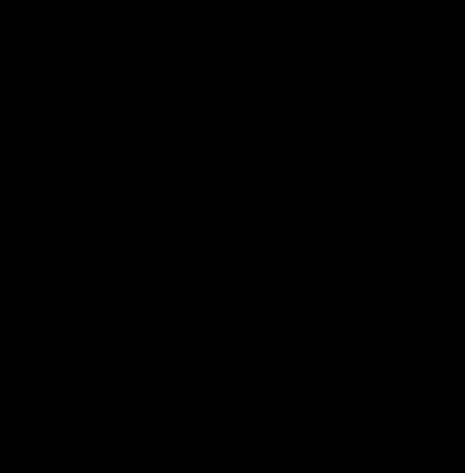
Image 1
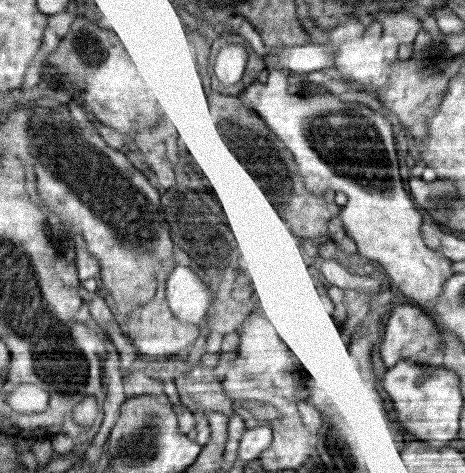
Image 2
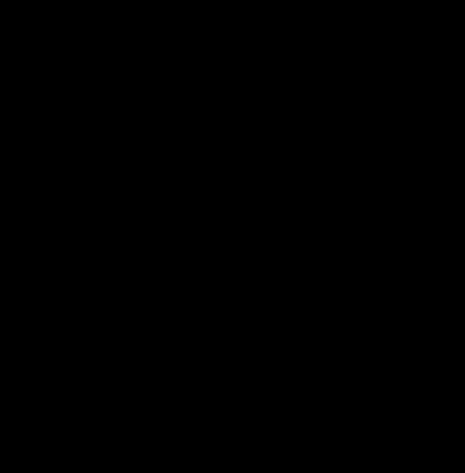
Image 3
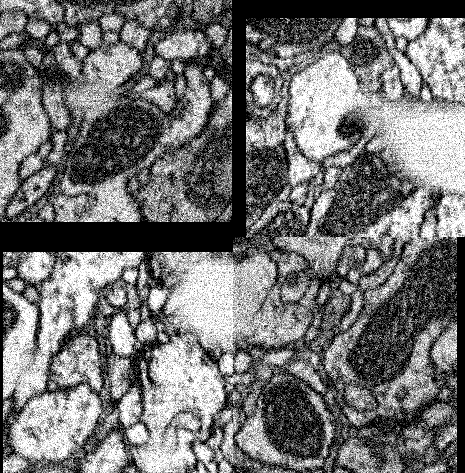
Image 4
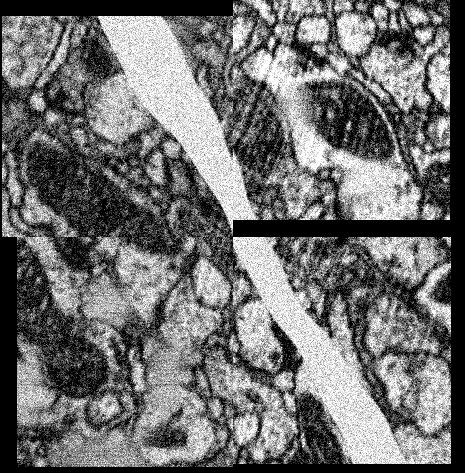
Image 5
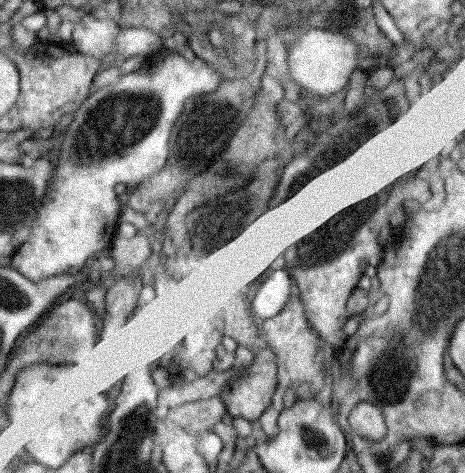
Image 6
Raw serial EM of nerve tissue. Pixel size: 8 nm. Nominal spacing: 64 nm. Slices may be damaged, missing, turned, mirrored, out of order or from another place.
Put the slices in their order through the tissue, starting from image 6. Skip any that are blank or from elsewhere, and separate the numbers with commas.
6, 5, 2, 4

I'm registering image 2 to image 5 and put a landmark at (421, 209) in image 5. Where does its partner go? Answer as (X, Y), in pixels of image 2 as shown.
(423, 235)

